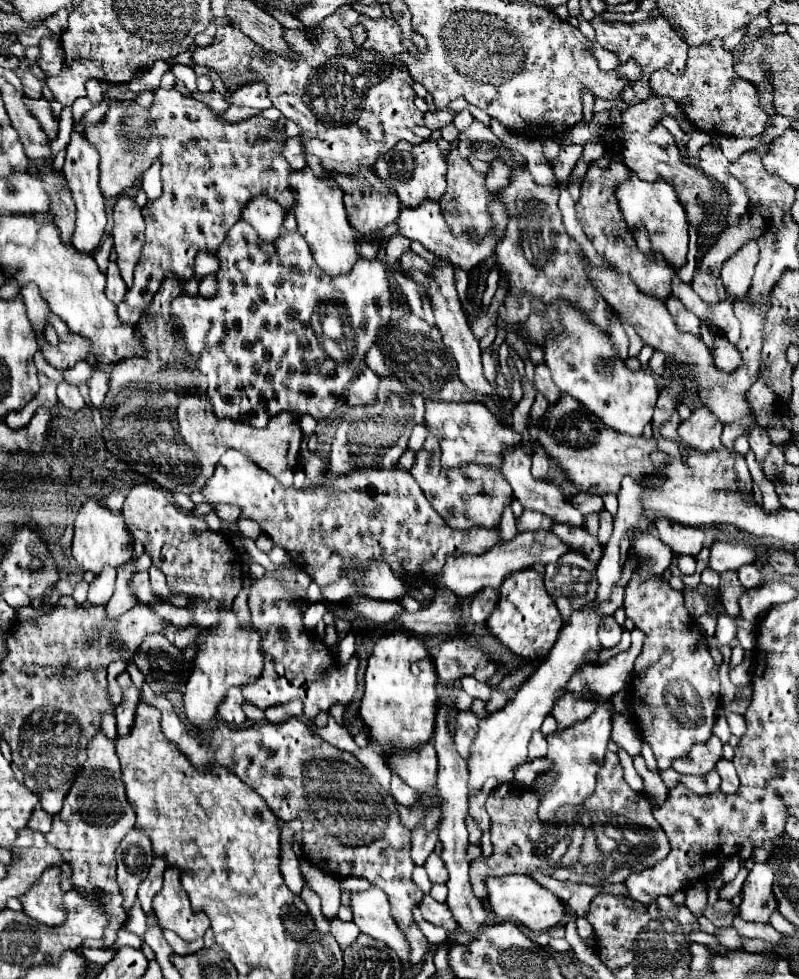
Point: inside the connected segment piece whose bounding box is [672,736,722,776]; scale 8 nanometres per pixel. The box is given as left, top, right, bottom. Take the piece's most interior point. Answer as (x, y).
(700, 760)

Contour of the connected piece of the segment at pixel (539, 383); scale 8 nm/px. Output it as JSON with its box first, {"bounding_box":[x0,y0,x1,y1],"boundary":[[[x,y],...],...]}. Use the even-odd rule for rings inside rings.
{"bounding_box":[534,366,560,404],"boundary":[[[536,366],[534,384],[536,384],[536,390],[538,390],[550,404],[556,404],[556,402],[558,402],[560,390],[556,388],[556,384],[552,384],[552,378],[550,378],[550,372],[548,372],[546,366]]]}

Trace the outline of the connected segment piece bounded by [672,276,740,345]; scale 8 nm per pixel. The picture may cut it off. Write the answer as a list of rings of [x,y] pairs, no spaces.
[[[678,276],[672,278],[672,294],[682,298],[684,306],[688,306],[700,320],[708,320],[712,326],[716,326],[720,336],[724,336],[734,345],[737,344],[738,338],[740,338],[740,322],[734,316],[730,296],[726,296],[724,302],[706,304],[698,294],[694,294],[690,284],[682,282]]]

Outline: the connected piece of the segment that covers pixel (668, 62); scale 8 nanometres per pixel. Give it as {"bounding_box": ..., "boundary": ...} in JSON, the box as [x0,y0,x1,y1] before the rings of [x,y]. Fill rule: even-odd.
{"bounding_box":[590,16,688,104],"boundary":[[[594,16],[594,20],[590,22],[595,30],[596,42],[603,48],[614,52],[618,56],[620,62],[626,62],[628,58],[634,58],[640,62],[642,70],[644,70],[644,78],[634,82],[632,86],[626,86],[624,92],[620,94],[622,100],[626,100],[626,104],[638,104],[644,102],[646,98],[650,98],[650,86],[648,86],[648,78],[654,70],[658,68],[666,68],[674,74],[682,74],[684,72],[684,64],[686,64],[686,52],[688,46],[686,42],[682,42],[676,32],[670,28],[668,20],[658,16],[656,20],[644,20],[638,24],[624,24],[624,22],[604,22],[598,16]]]}

